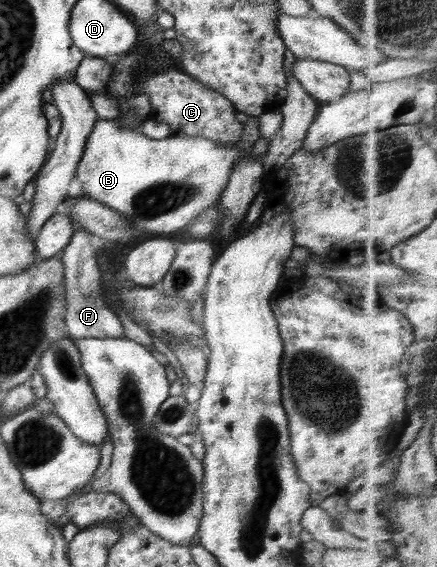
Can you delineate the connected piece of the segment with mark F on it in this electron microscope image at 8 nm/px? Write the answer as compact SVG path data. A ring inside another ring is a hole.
M72 221L75 233L71 235L67 247L63 248L61 261L64 264L67 312L64 318L69 337L121 338L125 336L123 324L114 309L108 304L101 288L101 268L97 262L97 249L91 244L91 233L83 225Z

